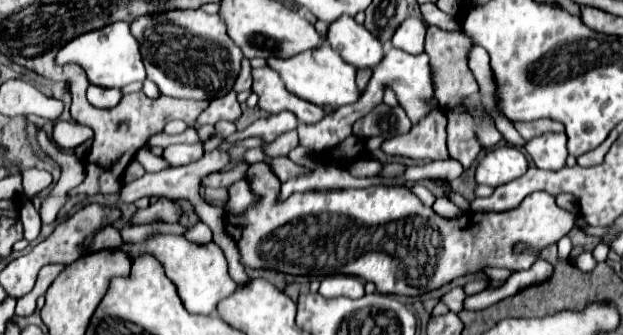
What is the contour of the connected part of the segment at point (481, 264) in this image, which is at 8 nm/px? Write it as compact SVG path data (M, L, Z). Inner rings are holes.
M254 163L250 165L246 179L250 181L252 189L262 197L258 205L250 207L244 215L226 215L226 231L230 233L230 237L236 241L240 253L242 253L242 263L246 267L254 267L254 269L274 269L280 273L292 273L292 275L312 275L312 277L326 277L326 275L336 275L336 273L344 273L344 275L356 275L364 281L372 281L376 285L378 293L392 293L392 295L422 295L434 289L440 289L442 285L464 277L468 273L482 273L484 267L506 267L506 269L514 269L514 271L522 271L522 269L530 269L532 263L538 259L538 247L548 247L552 243L558 243L558 239L562 239L574 225L576 225L576 215L558 207L554 197L550 193L530 193L520 207L510 209L510 211L502 211L502 213L472 213L466 211L462 215L458 215L458 219L442 219L442 215L436 215L434 209L426 207L412 191L410 187L386 187L386 185L378 185L378 187L368 187L368 189L338 189L338 190L313 190L306 193L294 193L290 195L286 201L278 203L276 195L278 195L278 187L280 181L276 179L276 175L272 175L272 171L268 169L266 163ZM516 243L522 243L528 247L528 251L524 253L514 253Z

